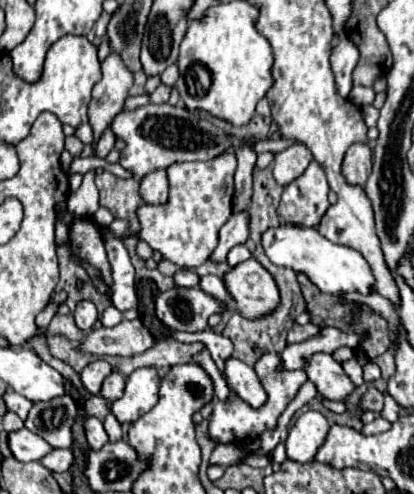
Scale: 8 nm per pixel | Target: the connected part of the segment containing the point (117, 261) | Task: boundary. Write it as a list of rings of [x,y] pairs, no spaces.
[[[109,229],[101,231],[103,235],[103,243],[107,249],[107,259],[111,265],[111,299],[113,305],[119,311],[127,311],[131,307],[137,307],[137,297],[135,297],[135,289],[133,289],[133,277],[135,277],[135,269],[131,265],[129,253],[123,245],[123,241],[113,235]]]

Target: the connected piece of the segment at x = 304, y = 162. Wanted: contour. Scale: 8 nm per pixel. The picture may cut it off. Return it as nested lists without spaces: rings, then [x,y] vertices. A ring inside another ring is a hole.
[[[293,143],[291,147],[283,149],[281,153],[275,155],[275,167],[273,167],[273,177],[279,185],[287,185],[293,179],[297,179],[313,159],[311,151],[303,143]]]

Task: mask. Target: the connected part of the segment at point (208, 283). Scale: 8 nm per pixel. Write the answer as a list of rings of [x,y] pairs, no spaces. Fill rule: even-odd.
[[[215,275],[201,277],[199,287],[201,287],[205,293],[209,293],[211,297],[215,297],[215,299],[219,299],[219,301],[227,303],[227,305],[231,305],[231,303],[233,303],[233,299],[231,299],[231,295],[229,295],[229,291],[227,291],[227,287],[225,287],[223,279],[219,279],[219,277],[215,277]]]

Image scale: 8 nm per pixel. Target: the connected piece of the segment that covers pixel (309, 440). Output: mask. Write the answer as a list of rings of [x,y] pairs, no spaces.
[[[319,411],[303,413],[295,421],[285,441],[287,457],[297,463],[309,463],[315,457],[315,451],[321,447],[327,431],[329,431],[329,423]]]

